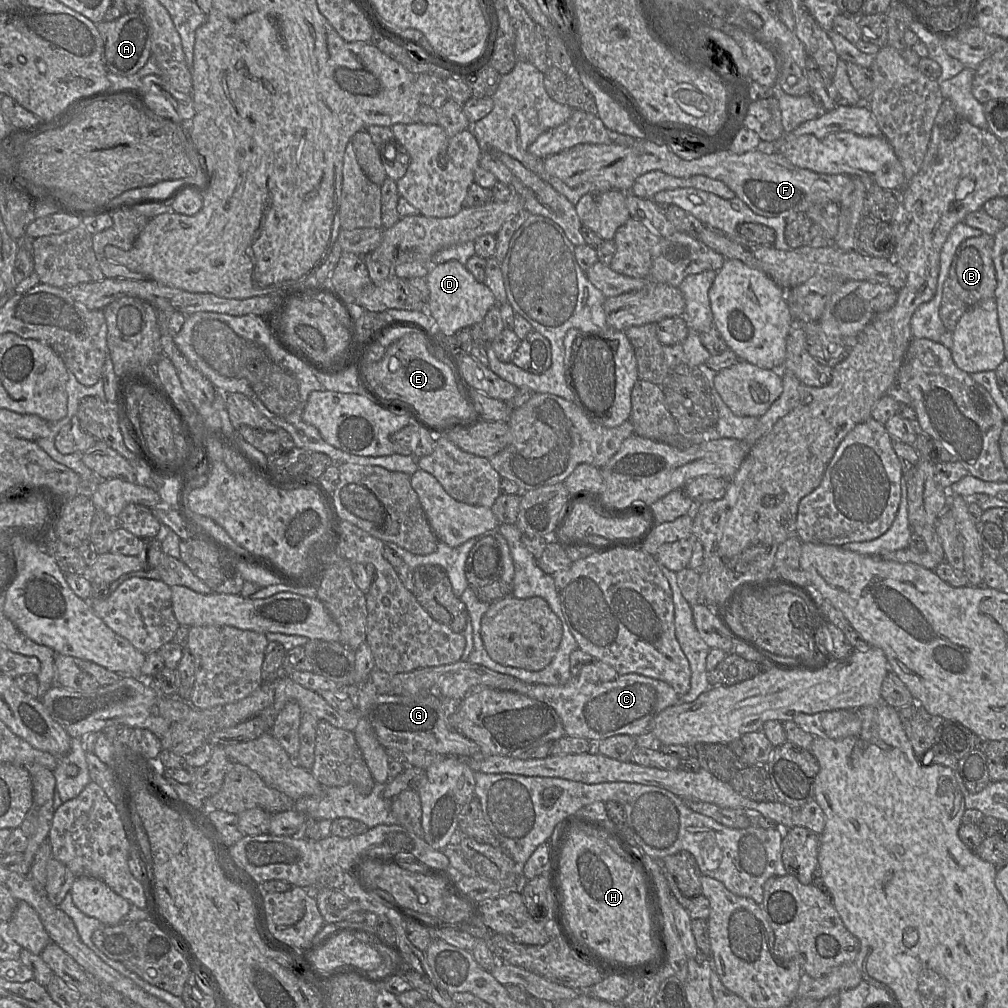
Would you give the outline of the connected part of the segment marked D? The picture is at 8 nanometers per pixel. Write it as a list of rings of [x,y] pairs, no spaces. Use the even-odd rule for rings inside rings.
[[[457,260],[431,265],[425,280],[429,289],[425,309],[434,321],[434,330],[444,335],[452,335],[464,327],[482,323],[489,309],[498,304],[492,291],[478,282]]]

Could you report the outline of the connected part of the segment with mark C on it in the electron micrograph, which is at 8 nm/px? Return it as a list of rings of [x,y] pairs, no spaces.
[[[636,673],[618,676],[615,680],[604,683],[589,683],[572,677],[566,684],[555,686],[531,684],[526,696],[539,700],[551,706],[559,715],[566,735],[586,738],[591,742],[626,734],[637,739],[649,738],[651,723],[664,709],[680,702],[680,696],[666,682],[646,677]]]

